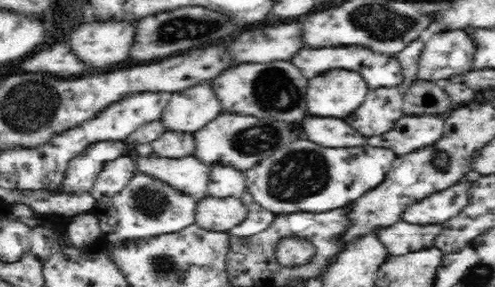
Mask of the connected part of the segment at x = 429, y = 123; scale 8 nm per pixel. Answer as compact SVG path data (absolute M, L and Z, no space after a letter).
M405 115L397 130L391 130L383 136L369 140L371 146L389 148L397 156L403 156L418 148L435 144L444 131L444 116L440 115Z

